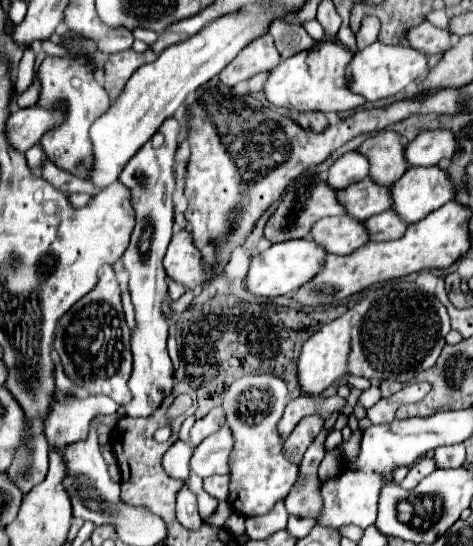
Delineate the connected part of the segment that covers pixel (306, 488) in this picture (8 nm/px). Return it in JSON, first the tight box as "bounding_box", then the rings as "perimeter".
{"bounding_box":[285,430,327,518],"perimeter":[[[321,430],[321,434],[313,440],[313,444],[307,448],[301,464],[299,464],[299,474],[297,480],[285,500],[285,508],[291,516],[311,516],[319,518],[319,508],[323,502],[319,500],[319,476],[317,468],[323,460],[323,442],[325,442],[327,432]]]}

